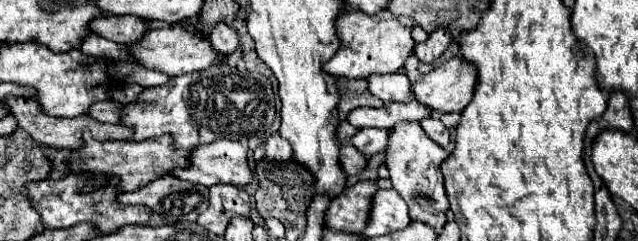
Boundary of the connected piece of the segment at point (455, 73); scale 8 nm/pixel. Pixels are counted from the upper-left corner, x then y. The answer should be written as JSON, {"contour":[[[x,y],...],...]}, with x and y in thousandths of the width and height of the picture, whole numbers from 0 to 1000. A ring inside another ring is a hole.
{"contour":[[[716,232],[691,257],[644,365],[657,432],[666,432],[676,465],[694,473],[726,465],[726,448],[738,423],[745,340],[745,282]]]}

